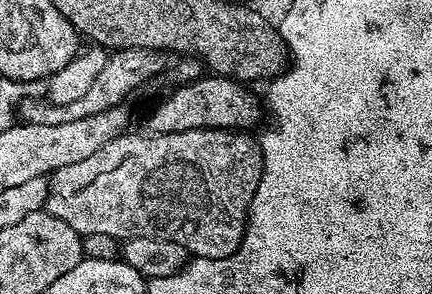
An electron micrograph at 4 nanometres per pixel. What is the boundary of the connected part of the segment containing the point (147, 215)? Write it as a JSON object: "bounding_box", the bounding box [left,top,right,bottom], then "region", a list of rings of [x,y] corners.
{"bounding_box":[44,129,261,259],"region":[[[192,129],[191,131],[175,131],[174,133],[133,133],[126,131],[121,136],[111,139],[101,147],[95,155],[80,160],[70,166],[55,170],[49,182],[49,194],[45,200],[44,212],[55,215],[55,219],[63,219],[77,233],[111,235],[116,239],[138,237],[139,239],[169,240],[185,247],[189,255],[193,257],[210,257],[211,259],[223,259],[230,257],[236,249],[241,248],[241,240],[245,234],[245,222],[249,219],[249,208],[253,202],[253,196],[257,194],[257,188],[261,182],[261,147],[256,140],[249,138],[245,131],[231,129]]]}

